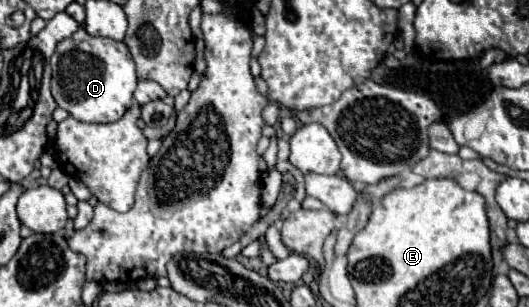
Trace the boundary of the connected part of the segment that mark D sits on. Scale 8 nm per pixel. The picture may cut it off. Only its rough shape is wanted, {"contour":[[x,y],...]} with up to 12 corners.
{"contour":[[81,26],[51,56],[51,94],[81,122],[117,122],[137,76],[123,42]]}

